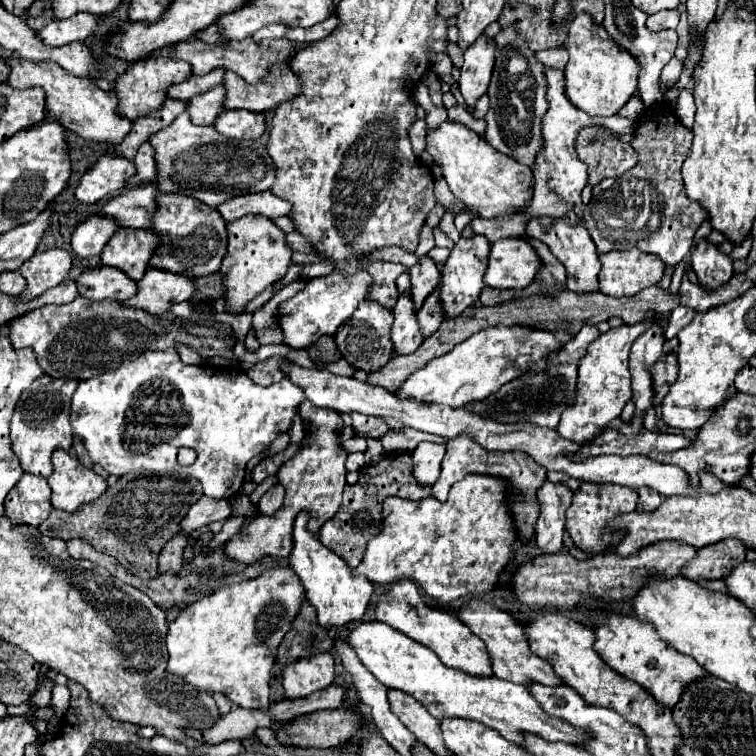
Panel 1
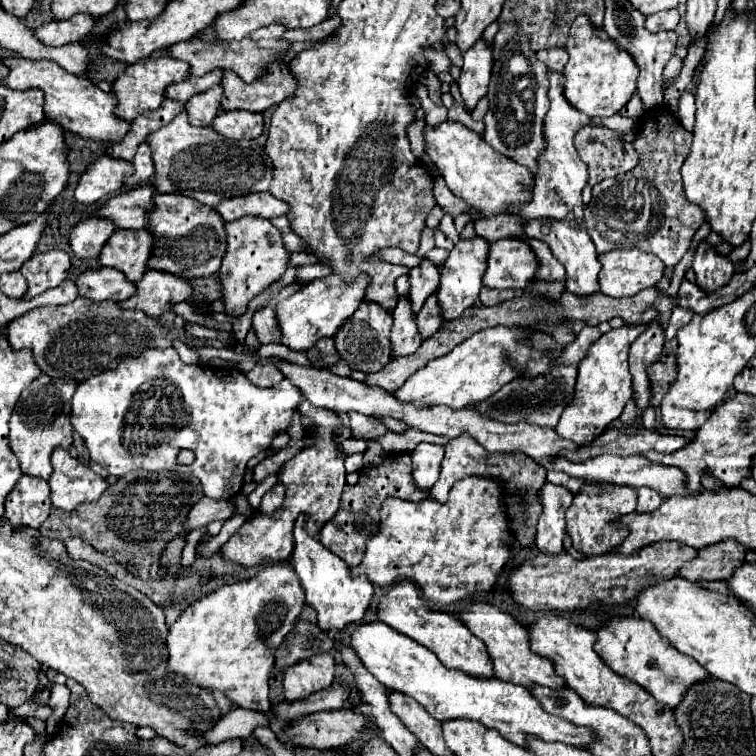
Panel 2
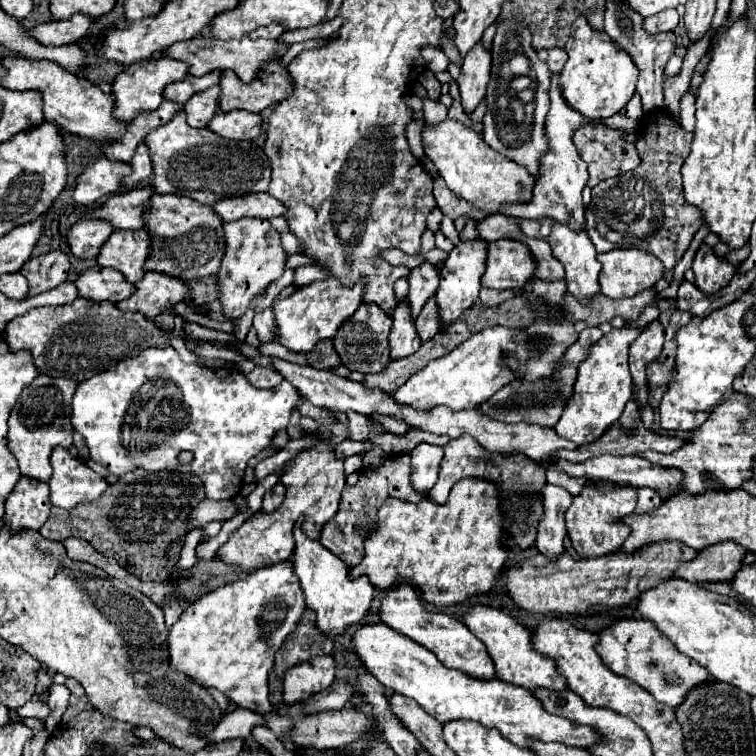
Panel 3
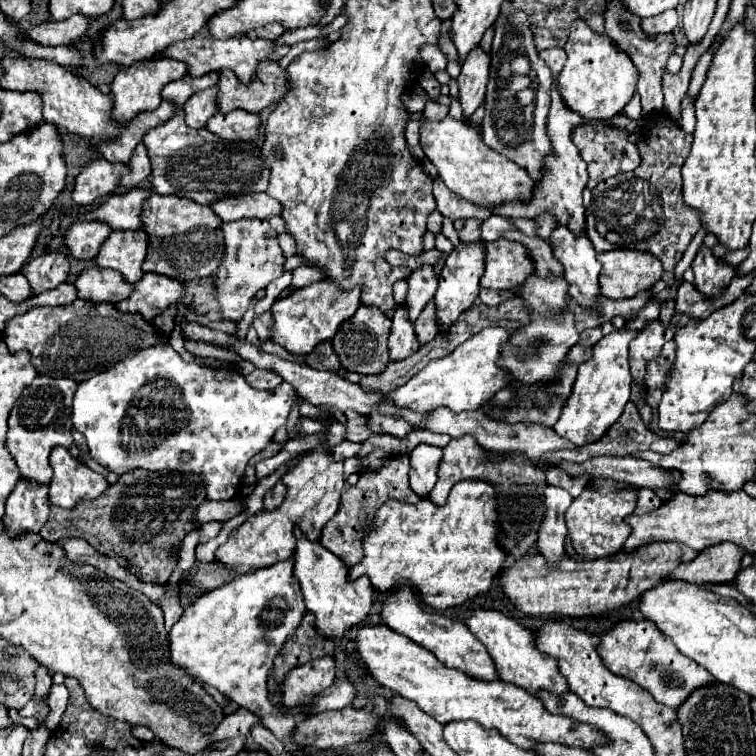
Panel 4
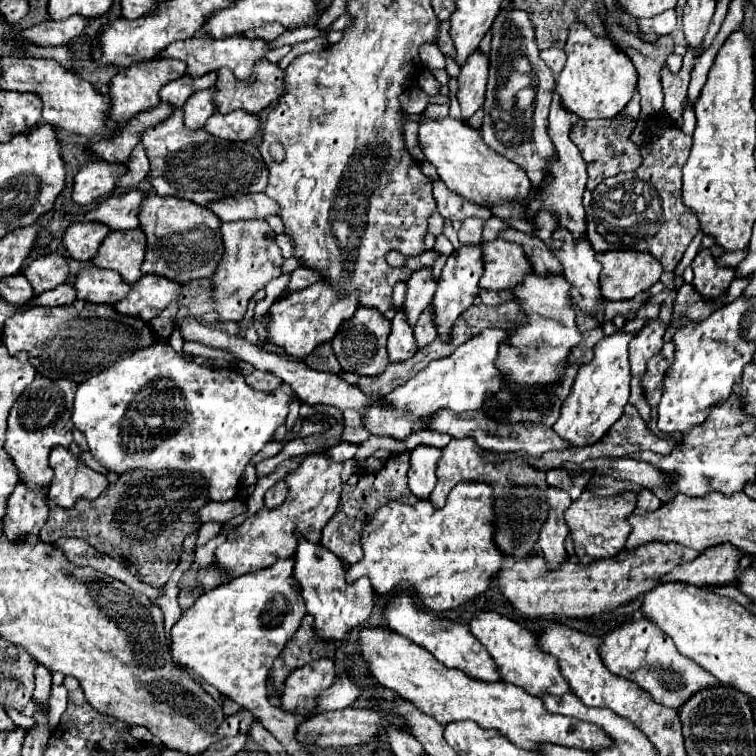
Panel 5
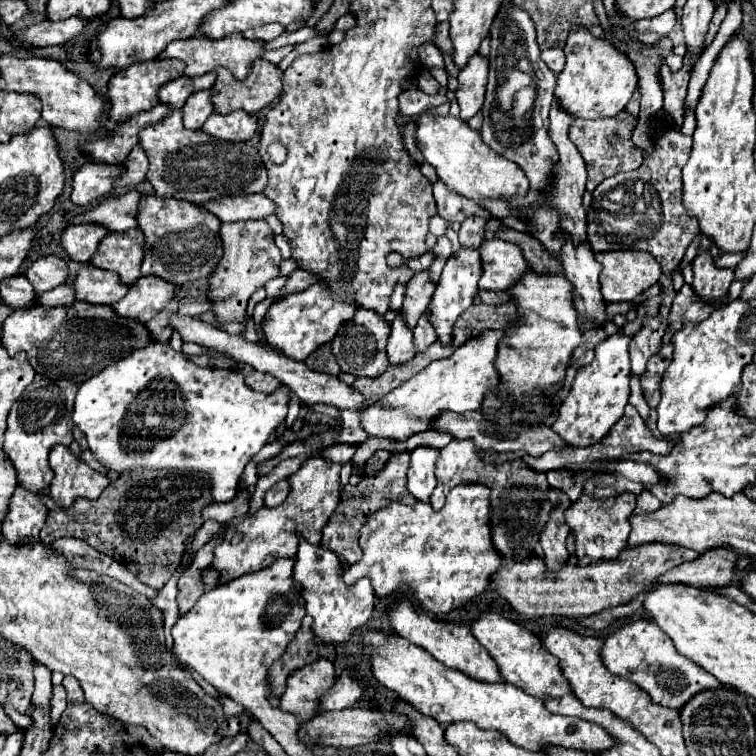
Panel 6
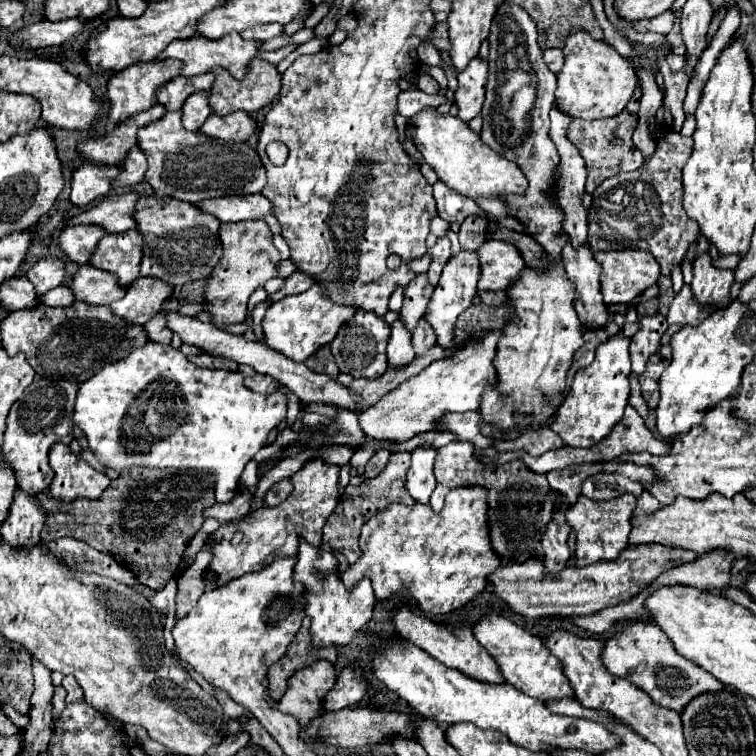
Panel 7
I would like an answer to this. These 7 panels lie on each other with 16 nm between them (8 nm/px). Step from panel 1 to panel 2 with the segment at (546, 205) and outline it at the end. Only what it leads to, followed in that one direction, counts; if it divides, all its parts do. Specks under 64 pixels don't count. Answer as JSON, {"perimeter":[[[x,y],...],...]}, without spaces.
{"perimeter":[[[550,72],[548,98],[550,98],[550,110],[548,110],[548,114],[544,118],[544,136],[548,140],[548,150],[544,150],[544,154],[538,160],[538,172],[534,176],[536,184],[534,184],[532,202],[522,204],[520,208],[516,208],[514,216],[522,216],[522,218],[554,218],[554,220],[568,220],[568,216],[574,216],[572,224],[582,226],[582,220],[584,220],[584,214],[582,214],[584,212],[582,188],[588,182],[588,172],[586,172],[586,164],[576,154],[574,134],[578,132],[578,128],[582,128],[586,124],[596,124],[606,126],[624,135],[635,131],[637,122],[618,113],[611,117],[594,118],[593,120],[588,116],[584,116],[582,112],[576,112],[576,108],[568,106],[568,100],[562,94],[560,72]]]}

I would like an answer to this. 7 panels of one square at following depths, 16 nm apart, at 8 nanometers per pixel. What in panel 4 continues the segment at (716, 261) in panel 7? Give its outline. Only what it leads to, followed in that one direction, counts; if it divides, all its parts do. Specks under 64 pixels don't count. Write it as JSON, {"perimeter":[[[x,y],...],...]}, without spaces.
{"perimeter":[[[742,248],[742,250],[734,250],[734,252],[726,252],[722,258],[720,258],[720,262],[724,262],[724,264],[730,264],[730,266],[738,266],[742,260],[744,260],[744,256],[748,256],[748,248]]]}

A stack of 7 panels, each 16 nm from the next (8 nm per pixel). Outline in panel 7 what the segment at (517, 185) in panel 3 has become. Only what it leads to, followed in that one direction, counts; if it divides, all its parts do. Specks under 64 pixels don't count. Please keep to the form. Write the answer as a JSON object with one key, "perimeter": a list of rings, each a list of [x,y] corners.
{"perimeter":[[[424,108],[408,120],[412,126],[412,138],[424,162],[434,168],[438,178],[452,190],[476,200],[480,196],[504,196],[504,194],[524,194],[528,186],[520,168],[486,146],[478,134],[474,134],[468,124],[452,114],[440,114],[436,108]]]}

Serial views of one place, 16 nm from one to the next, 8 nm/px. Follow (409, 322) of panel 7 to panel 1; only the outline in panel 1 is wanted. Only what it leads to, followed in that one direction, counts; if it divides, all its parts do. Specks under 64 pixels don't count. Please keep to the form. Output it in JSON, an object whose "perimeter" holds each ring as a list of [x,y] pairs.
{"perimeter":[[[422,256],[420,264],[410,268],[410,298],[414,302],[416,312],[420,310],[424,300],[438,288],[438,280],[438,266],[428,256]]]}

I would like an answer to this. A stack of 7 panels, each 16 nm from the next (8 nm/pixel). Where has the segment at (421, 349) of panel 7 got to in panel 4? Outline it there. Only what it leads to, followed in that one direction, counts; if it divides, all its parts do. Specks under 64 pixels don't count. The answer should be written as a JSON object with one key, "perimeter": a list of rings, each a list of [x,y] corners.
{"perimeter":[[[432,302],[422,310],[422,314],[416,320],[416,340],[420,340],[420,346],[428,344],[432,338],[438,334],[438,324],[436,324],[436,310]]]}

